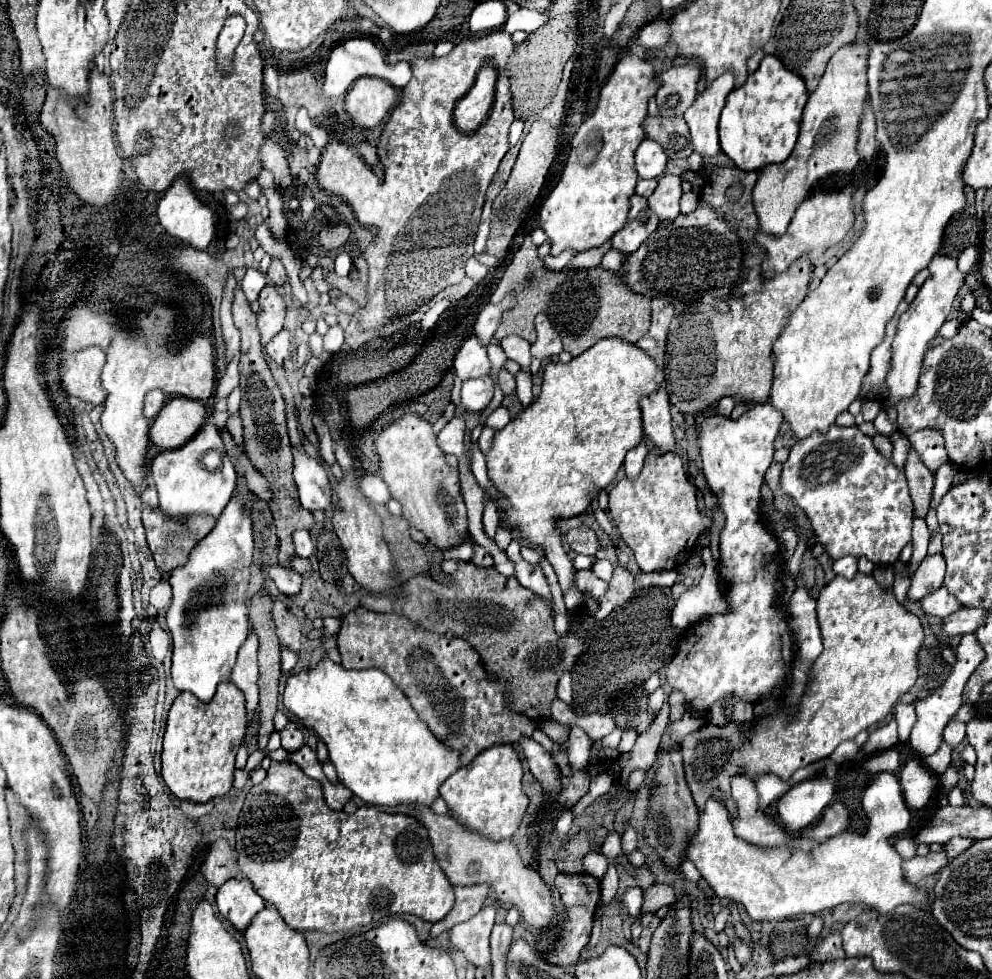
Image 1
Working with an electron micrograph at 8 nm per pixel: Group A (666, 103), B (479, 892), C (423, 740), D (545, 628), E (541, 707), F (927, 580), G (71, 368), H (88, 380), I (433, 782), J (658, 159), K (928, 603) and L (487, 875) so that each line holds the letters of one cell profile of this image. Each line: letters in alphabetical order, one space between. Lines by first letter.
A
B
C I
D E
F
G H
J
K
L

